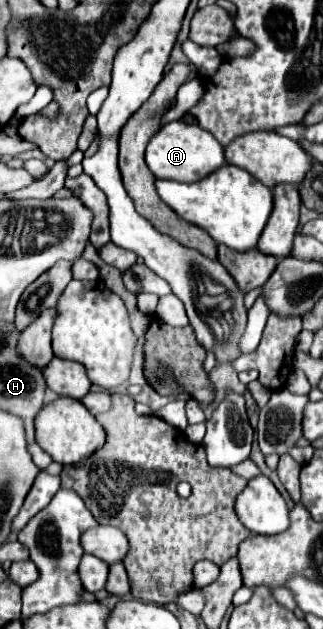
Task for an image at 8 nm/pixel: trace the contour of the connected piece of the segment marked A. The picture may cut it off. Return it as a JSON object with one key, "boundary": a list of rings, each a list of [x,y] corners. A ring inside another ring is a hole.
{"boundary":[[[171,121],[163,125],[157,135],[151,137],[145,153],[147,165],[157,179],[175,179],[181,183],[193,183],[201,177],[207,177],[213,169],[225,165],[223,147],[209,135],[209,131],[201,129],[199,125],[189,125],[185,121]]]}

